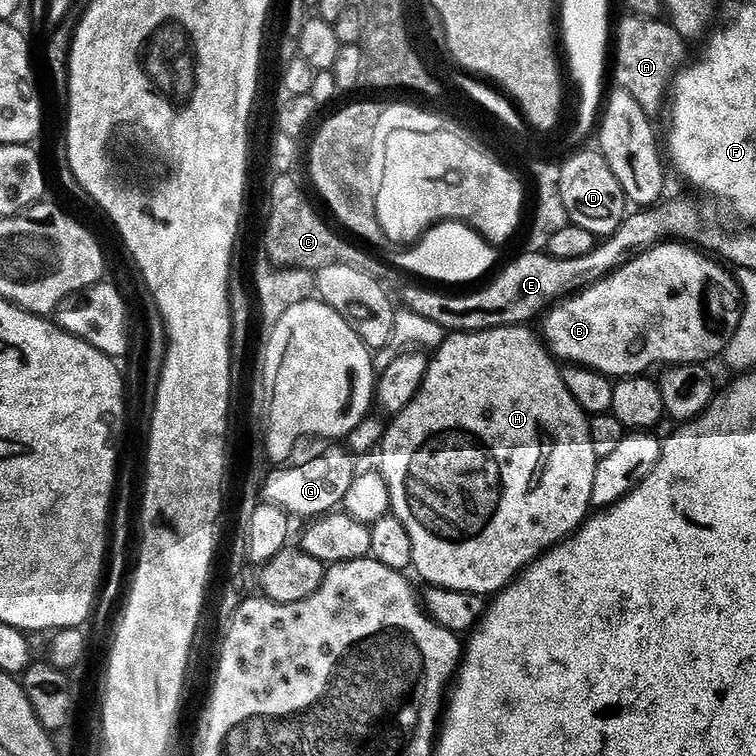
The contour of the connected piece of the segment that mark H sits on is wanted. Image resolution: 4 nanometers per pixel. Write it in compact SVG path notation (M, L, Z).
M517 326L445 335L440 346L435 349L436 357L433 355L428 361L428 373L414 402L395 413L391 417L392 424L390 420L385 427L384 441L378 449L378 471L386 478L386 486L390 490L391 515L396 516L410 533L410 542L414 546L412 568L425 580L425 585L443 588L445 592L469 592L472 596L495 597L539 556L574 535L590 515L597 462L594 446L590 442L590 416L573 398L570 390L566 390L561 365L548 351L545 341L537 333L536 337L530 329L528 326Z

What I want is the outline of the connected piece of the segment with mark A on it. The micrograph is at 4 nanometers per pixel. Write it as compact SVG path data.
M625 15L625 20L618 23L614 28L614 58L616 54L616 84L625 88L626 91L637 99L642 106L642 110L649 114L655 114L660 107L665 107L670 96L670 89L676 73L685 67L684 44L685 37L680 35L680 31L674 27L667 19L657 18L651 20L645 16Z

